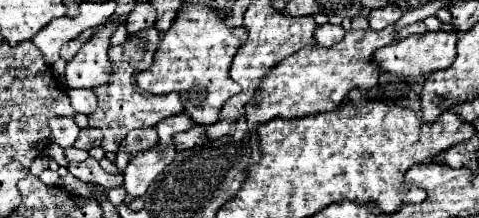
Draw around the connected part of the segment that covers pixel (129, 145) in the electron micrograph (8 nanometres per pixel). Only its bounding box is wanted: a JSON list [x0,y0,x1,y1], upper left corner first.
[115,129,157,171]

